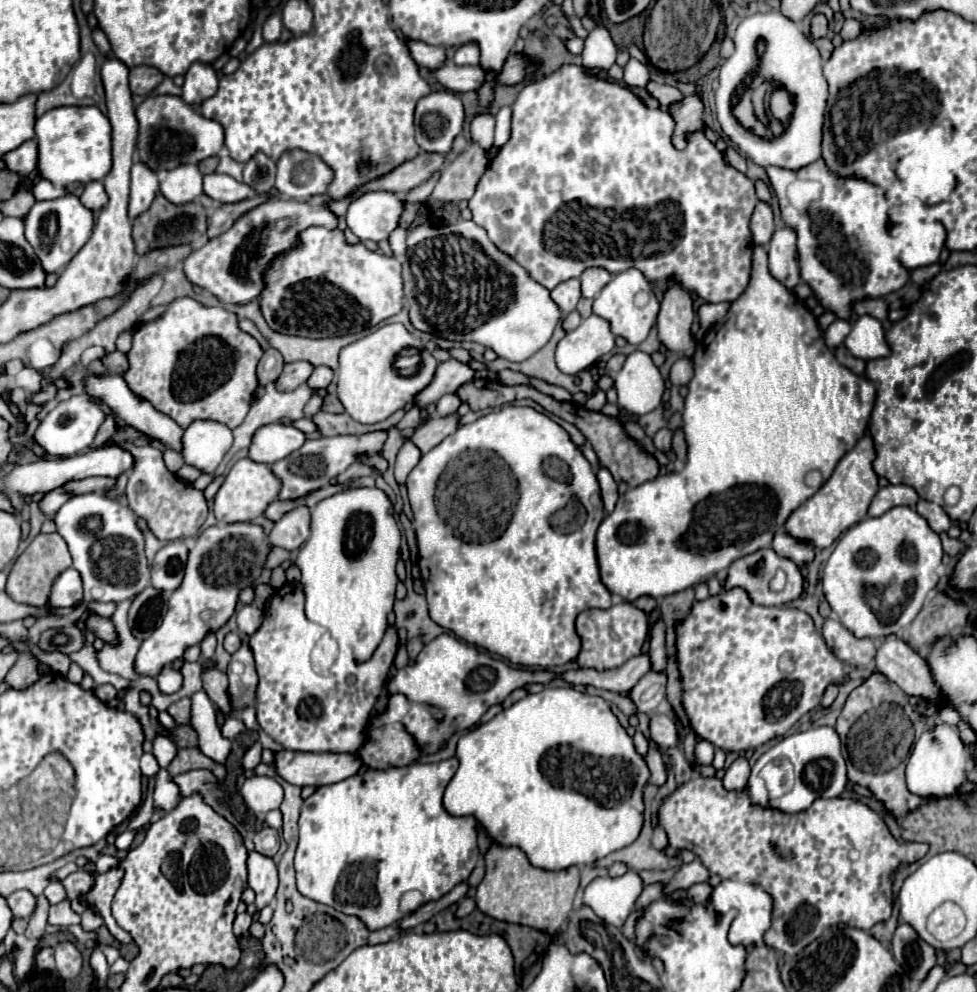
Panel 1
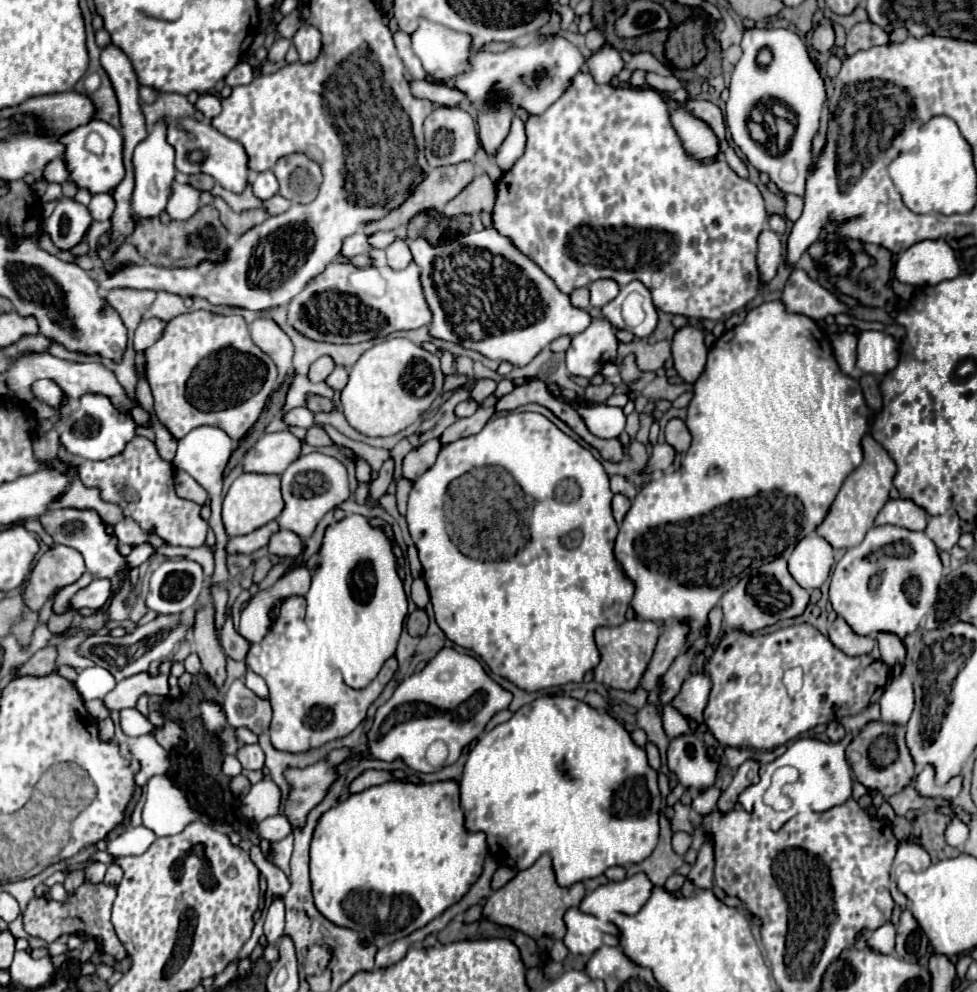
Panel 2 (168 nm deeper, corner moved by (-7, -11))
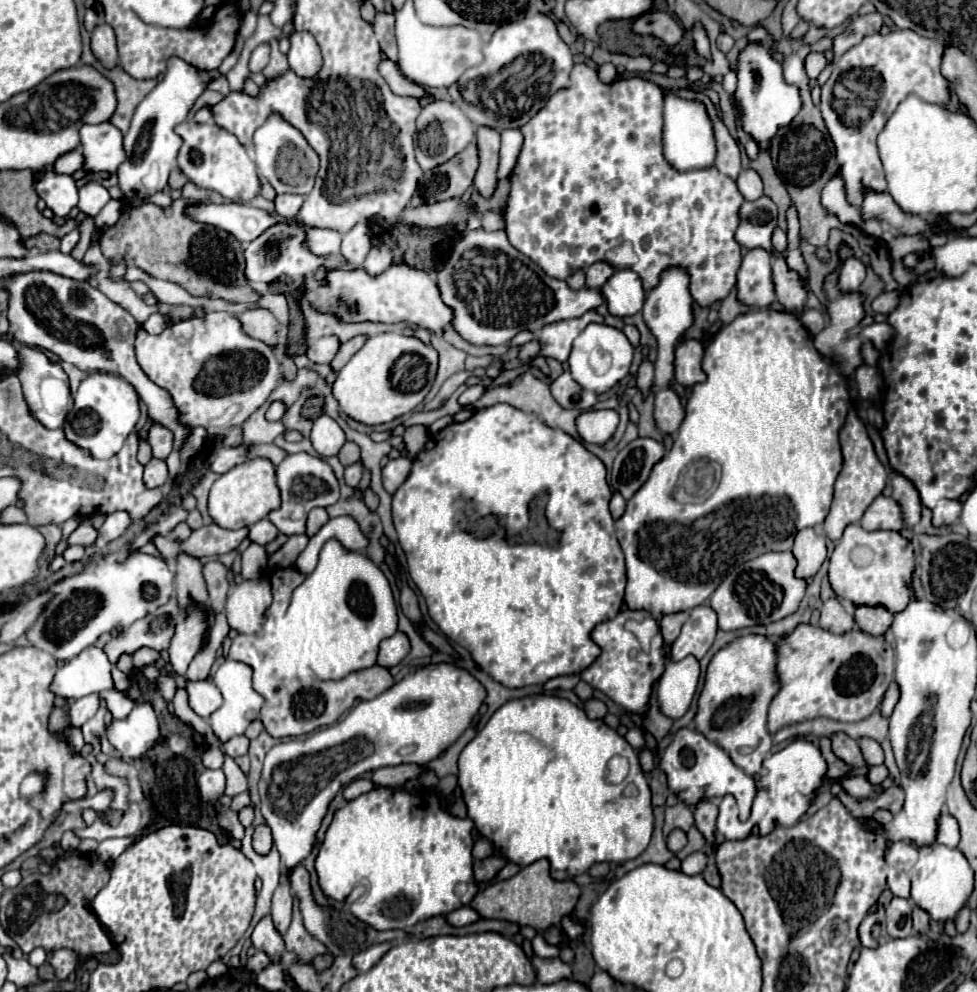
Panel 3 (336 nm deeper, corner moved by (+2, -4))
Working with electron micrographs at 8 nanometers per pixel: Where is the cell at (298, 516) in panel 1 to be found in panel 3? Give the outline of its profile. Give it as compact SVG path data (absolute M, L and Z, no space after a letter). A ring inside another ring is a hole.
M261 519L259 523L255 523L249 531L249 539L257 545L267 545L271 543L275 537L279 535L279 531L275 529L275 525L269 519Z

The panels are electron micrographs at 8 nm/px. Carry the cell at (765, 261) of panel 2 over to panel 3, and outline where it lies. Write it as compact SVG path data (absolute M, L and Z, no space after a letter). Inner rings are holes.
M749 249L737 273L737 297L751 309L765 309L775 301L771 281L771 255L765 249Z

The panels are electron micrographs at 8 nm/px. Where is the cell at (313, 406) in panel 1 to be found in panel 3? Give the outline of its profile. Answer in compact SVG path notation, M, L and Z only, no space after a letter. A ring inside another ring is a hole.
M273 401L273 403L269 403L269 407L267 407L265 419L267 419L267 421L281 421L281 417L285 415L285 411L287 411L287 405L285 405L283 401Z

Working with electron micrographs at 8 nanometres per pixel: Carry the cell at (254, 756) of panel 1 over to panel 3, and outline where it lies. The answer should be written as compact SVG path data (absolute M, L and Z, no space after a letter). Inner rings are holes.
M239 735L239 737L231 737L229 741L225 741L221 745L221 749L229 755L229 757L241 757L241 755L247 755L247 749L249 749L249 739L245 735Z

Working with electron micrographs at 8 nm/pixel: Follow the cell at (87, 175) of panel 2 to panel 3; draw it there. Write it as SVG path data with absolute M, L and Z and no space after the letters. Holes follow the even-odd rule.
M109 121L99 125L79 127L81 151L83 151L83 171L93 173L115 173L125 161L123 135Z

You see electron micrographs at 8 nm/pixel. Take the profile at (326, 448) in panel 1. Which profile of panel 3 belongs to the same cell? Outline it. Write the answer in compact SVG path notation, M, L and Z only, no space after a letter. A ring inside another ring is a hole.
M293 453L287 455L277 465L277 485L281 491L281 507L269 513L269 521L285 535L301 535L305 533L305 521L313 507L329 507L339 499L339 483L329 467L321 457L313 457L309 453Z

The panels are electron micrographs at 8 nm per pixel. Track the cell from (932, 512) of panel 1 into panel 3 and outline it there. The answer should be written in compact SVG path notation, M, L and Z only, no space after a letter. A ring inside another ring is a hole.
M941 499L937 503L937 507L933 509L933 525L935 527L949 527L951 523L955 523L959 519L961 513L961 503L959 501L951 501L951 499Z

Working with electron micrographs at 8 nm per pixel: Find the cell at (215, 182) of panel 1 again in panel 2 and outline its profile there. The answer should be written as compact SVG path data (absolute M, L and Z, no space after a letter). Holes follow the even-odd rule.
M276 194L272 200L266 200L266 202L264 202L264 208L266 208L272 216L284 214L290 206L292 206L292 202L290 202L290 200L284 200L280 194Z

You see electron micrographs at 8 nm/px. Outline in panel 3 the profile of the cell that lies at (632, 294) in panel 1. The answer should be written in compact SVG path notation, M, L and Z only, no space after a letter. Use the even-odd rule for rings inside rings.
M617 269L613 277L601 287L609 313L615 317L629 317L643 309L645 293L641 287L641 279L631 269Z

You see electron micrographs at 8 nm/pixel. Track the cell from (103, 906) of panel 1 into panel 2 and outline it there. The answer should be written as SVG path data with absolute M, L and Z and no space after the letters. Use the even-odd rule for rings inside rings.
M84 882L80 888L76 888L72 894L68 894L66 902L56 902L48 896L40 896L40 898L32 898L26 906L26 910L22 912L22 920L24 920L24 930L34 936L34 938L42 938L44 942L56 942L62 936L80 936L80 938L94 938L100 944L100 950L116 960L124 960L126 952L124 946L120 944L112 922L110 922L110 908L112 902L116 898L117 889L115 886L104 884L92 884L92 882Z

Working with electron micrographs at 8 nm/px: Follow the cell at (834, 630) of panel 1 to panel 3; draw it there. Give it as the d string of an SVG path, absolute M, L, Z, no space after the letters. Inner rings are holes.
M829 599L821 609L821 627L831 633L847 633L855 627L855 619L837 599Z

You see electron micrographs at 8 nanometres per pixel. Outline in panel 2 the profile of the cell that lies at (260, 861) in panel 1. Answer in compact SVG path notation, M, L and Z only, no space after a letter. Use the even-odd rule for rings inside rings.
M276 900L270 904L266 922L264 922L264 936L268 944L278 944L278 940L284 934L284 904L282 900Z

